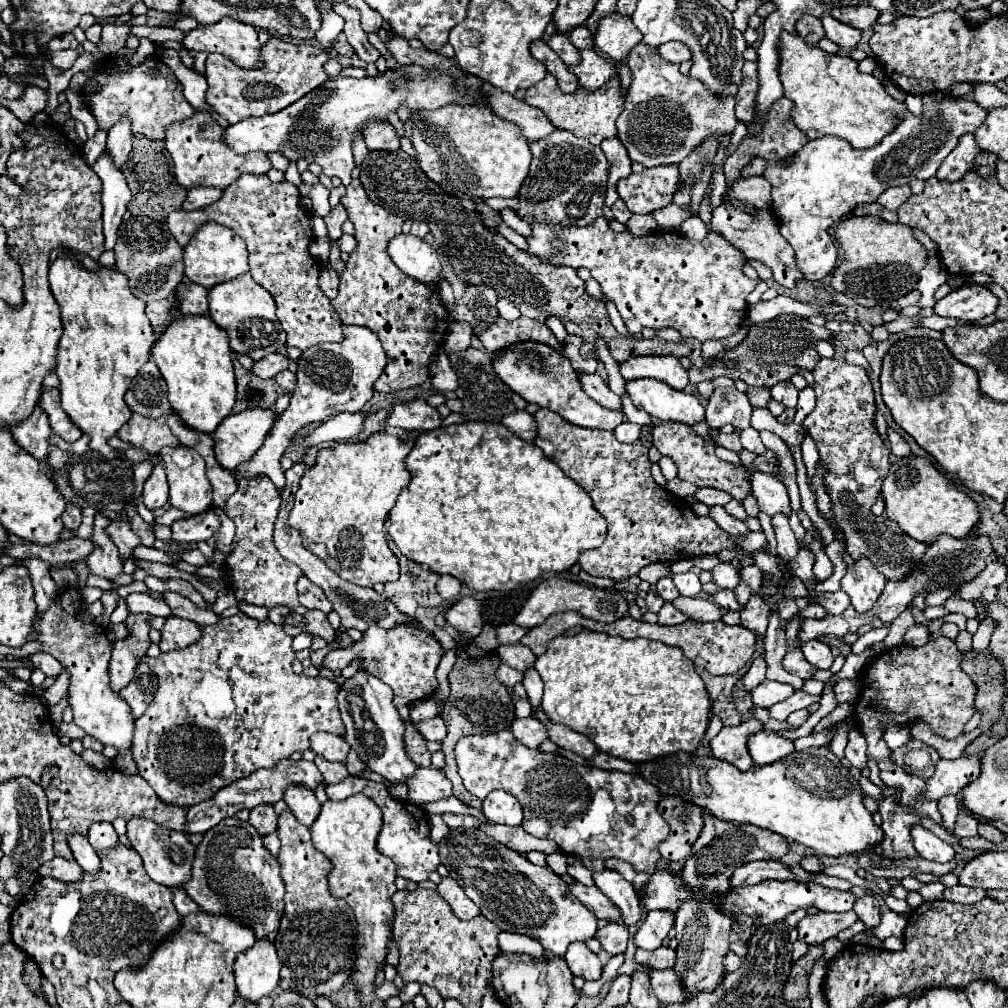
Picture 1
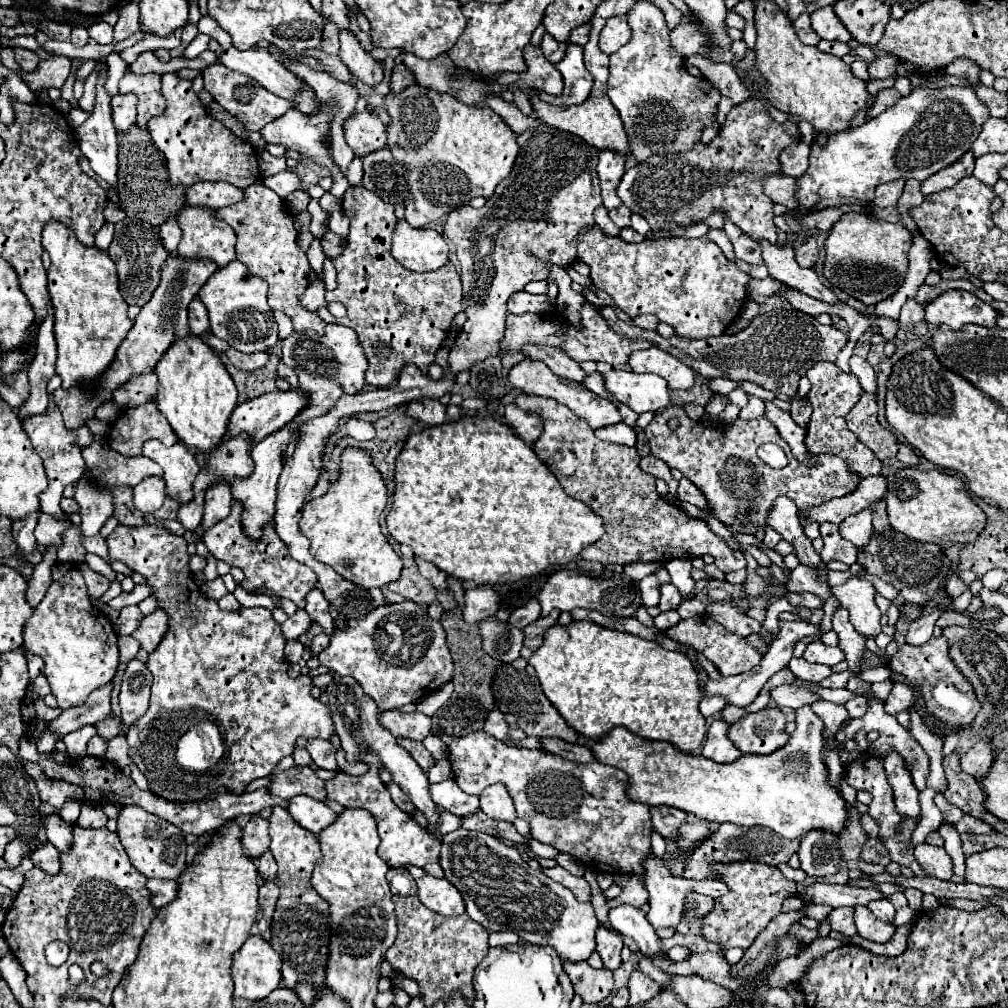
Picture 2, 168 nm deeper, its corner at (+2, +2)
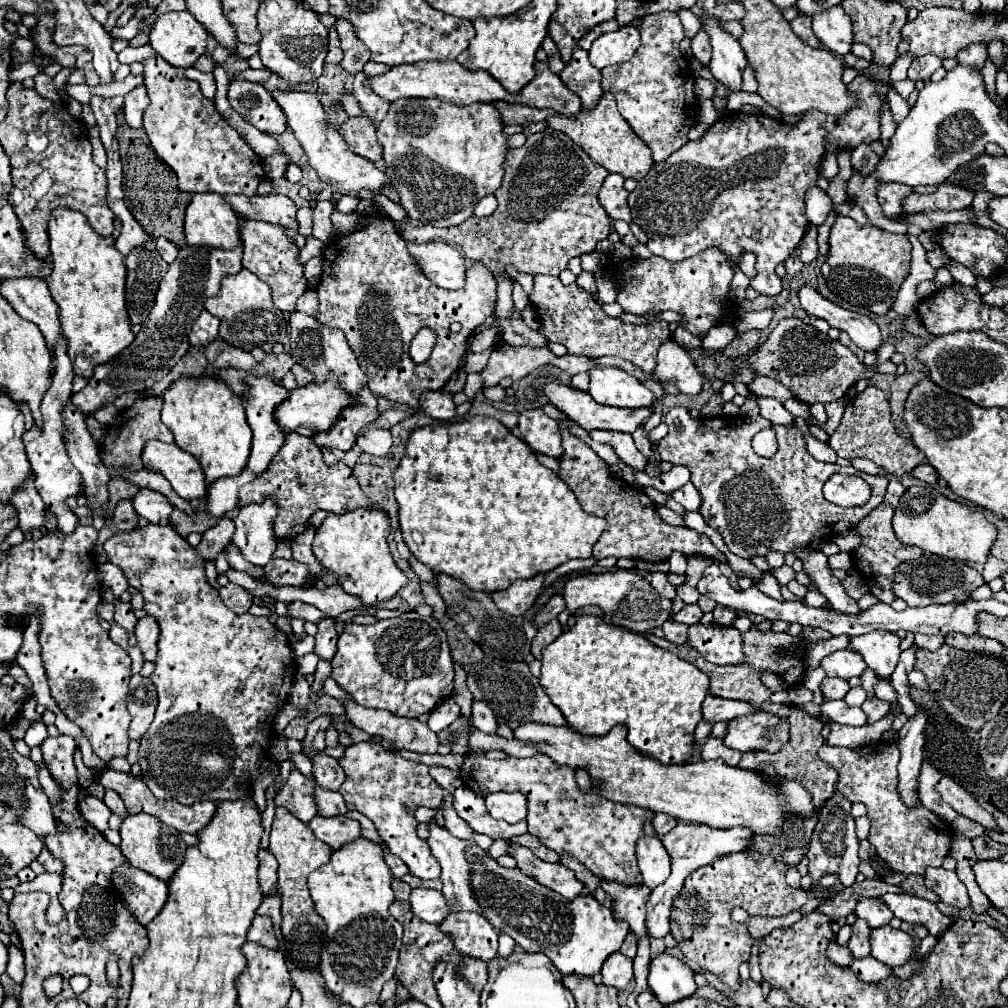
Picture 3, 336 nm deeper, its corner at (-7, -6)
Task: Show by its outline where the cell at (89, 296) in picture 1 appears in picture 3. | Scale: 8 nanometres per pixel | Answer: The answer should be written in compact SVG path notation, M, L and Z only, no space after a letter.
M57 207L51 213L49 241L53 259L49 291L53 291L61 311L61 331L69 339L73 369L85 377L85 373L91 375L97 365L113 359L135 339L125 307L125 257L115 249L113 237L101 237L91 229L83 213L67 207Z

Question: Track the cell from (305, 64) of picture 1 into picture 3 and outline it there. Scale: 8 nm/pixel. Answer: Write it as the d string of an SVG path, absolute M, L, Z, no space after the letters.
M237 79L229 85L227 97L231 107L259 131L277 135L287 129L287 119L281 107L259 83Z

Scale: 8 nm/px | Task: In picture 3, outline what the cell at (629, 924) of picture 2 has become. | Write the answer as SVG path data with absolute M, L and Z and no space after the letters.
M661 953L651 961L649 989L661 1005L671 1005L685 997L691 997L697 991L693 975L695 971L689 965L667 953Z

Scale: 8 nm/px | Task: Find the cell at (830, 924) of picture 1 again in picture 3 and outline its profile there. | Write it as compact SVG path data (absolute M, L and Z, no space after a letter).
M857 919L855 921L855 927L853 927L853 935L849 939L849 951L851 955L855 955L855 959L863 959L863 957L869 957L871 951L869 951L869 925L863 921L863 919Z

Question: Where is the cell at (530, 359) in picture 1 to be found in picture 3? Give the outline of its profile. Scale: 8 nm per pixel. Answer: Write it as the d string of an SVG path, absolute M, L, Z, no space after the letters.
M547 379L545 387L543 387L545 397L549 399L551 405L555 405L559 411L563 411L569 419L573 419L575 423L579 423L585 431L593 431L593 429L609 429L609 431L623 431L623 433L633 433L639 425L643 425L647 421L647 417L653 413L653 407L641 407L637 411L625 411L625 409L617 409L617 407L605 407L599 405L591 399L589 393L585 391L577 391L569 385L557 383L555 379Z

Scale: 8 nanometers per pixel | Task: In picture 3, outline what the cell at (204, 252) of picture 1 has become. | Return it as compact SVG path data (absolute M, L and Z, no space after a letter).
M197 193L185 211L185 237L189 245L205 247L235 247L237 215L223 195Z

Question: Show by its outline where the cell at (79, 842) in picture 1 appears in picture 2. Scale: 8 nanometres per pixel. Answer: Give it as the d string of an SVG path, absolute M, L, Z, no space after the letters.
M48 815L46 817L48 841L54 847L58 847L60 851L68 851L68 847L72 845L72 831L74 831L74 825L66 823L62 817L58 817L58 815Z

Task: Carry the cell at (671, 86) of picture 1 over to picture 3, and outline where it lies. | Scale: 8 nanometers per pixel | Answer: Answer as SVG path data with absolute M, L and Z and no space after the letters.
M663 11L655 15L645 15L641 23L641 47L637 49L637 55L633 55L625 63L609 65L601 71L601 87L603 93L613 93L617 101L617 109L621 117L631 125L631 129L641 137L653 151L653 161L659 163L667 159L673 151L683 147L687 143L687 131L697 121L697 97L693 93L693 75L689 71L687 61L683 59L679 51L679 43L685 37L683 25L677 13Z

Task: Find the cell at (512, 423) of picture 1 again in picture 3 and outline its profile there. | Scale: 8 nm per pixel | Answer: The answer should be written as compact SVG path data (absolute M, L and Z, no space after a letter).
M527 409L519 415L519 431L525 443L543 455L559 459L563 455L559 423L547 417L541 409Z

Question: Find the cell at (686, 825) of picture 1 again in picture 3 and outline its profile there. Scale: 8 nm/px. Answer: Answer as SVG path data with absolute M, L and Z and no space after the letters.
M655 813L653 815L653 829L655 829L657 835L665 835L675 825L677 825L677 819L673 819L671 815L665 815L665 813Z

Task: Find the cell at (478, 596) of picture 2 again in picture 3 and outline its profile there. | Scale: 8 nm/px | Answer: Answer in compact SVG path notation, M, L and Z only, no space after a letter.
M535 575L533 579L523 579L523 581L513 581L511 587L505 591L493 593L493 601L497 607L509 615L523 615L539 597L543 589L543 579L545 575Z

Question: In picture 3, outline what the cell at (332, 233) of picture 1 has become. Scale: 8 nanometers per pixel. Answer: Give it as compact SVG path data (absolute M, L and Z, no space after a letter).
M311 236L307 239L306 245L299 251L298 260L304 264L313 257L322 257L323 249L325 249L325 244Z

